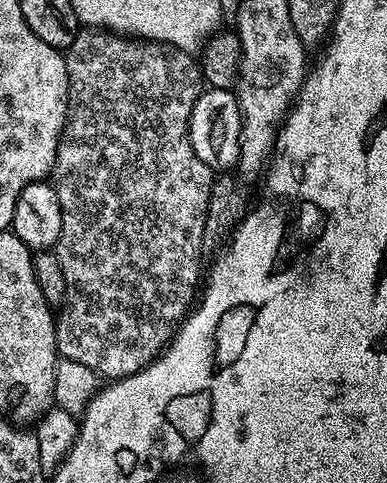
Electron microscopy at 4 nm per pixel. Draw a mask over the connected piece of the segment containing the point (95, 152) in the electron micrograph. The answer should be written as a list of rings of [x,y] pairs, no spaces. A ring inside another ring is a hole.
[[[85,26],[81,29],[71,45],[66,48],[64,60],[68,78],[68,116],[60,134],[56,160],[50,172],[50,182],[58,193],[58,201],[62,208],[62,233],[54,250],[58,257],[58,265],[62,265],[62,277],[66,277],[64,300],[60,302],[54,315],[56,353],[60,359],[69,359],[86,365],[97,377],[105,375],[105,380],[115,381],[143,371],[168,346],[198,295],[198,284],[202,279],[200,250],[205,250],[206,247],[204,230],[214,171],[194,153],[192,143],[188,139],[188,122],[206,84],[199,62],[189,52],[169,43],[129,37],[103,27]]]

